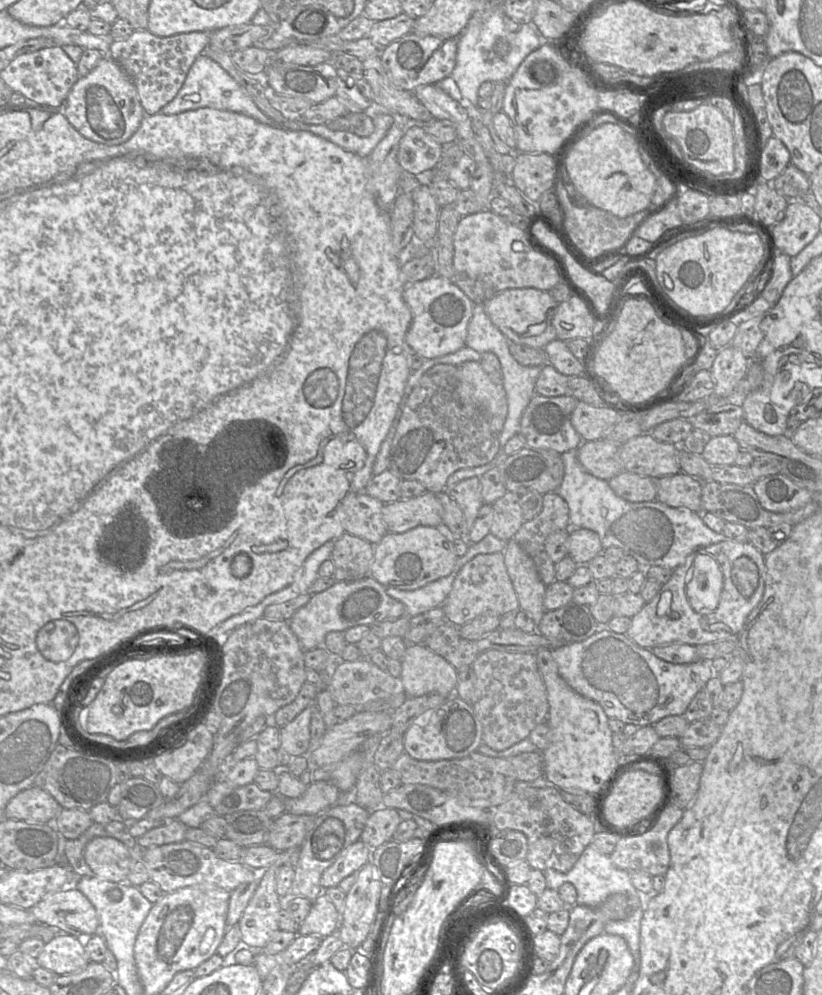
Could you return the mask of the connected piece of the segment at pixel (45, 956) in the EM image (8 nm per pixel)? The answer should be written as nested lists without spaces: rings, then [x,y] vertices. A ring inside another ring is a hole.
[[[65,933],[46,942],[36,957],[39,967],[59,975],[76,973],[90,962],[84,947],[84,941]]]

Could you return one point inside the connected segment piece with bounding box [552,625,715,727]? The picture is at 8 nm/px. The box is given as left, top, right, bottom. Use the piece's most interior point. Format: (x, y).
(631, 684)

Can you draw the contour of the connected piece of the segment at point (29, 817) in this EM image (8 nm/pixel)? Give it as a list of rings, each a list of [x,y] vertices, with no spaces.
[[[32,785],[9,800],[5,817],[29,823],[46,823],[55,820],[61,809],[61,805],[47,791]]]

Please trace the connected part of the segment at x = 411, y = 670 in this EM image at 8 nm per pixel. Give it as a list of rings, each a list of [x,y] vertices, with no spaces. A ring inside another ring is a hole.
[[[407,644],[402,665],[401,687],[407,697],[431,693],[443,696],[454,694],[457,685],[457,670],[443,657],[424,645]]]

